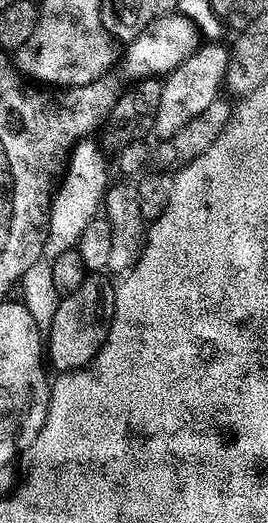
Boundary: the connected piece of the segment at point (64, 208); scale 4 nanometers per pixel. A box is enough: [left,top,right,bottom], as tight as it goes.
[18,140,110,332]

